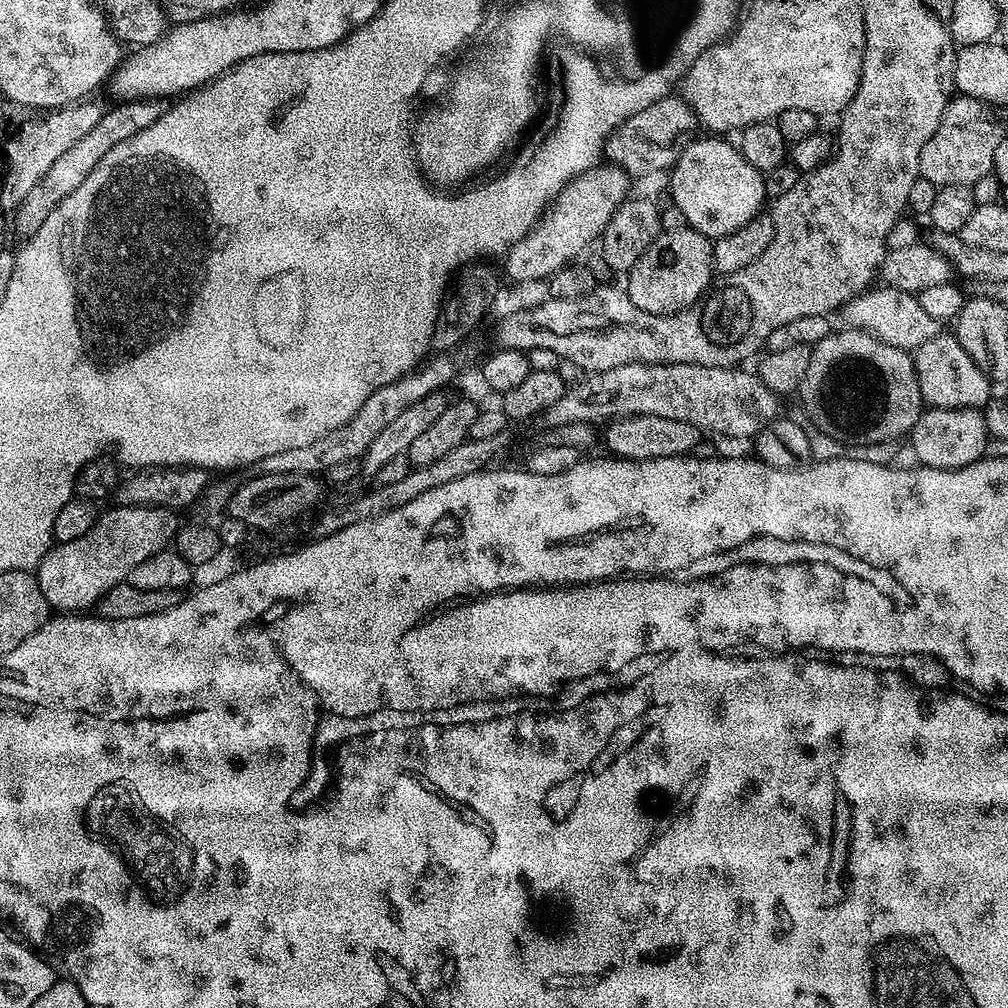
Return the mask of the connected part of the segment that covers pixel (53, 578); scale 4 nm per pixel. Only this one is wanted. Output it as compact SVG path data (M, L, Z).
M112 506L109 512L99 513L96 525L82 538L74 538L74 542L53 543L48 552L41 558L39 568L35 569L36 580L42 586L42 594L46 594L49 609L60 614L80 614L91 606L99 605L100 599L114 586L127 581L130 570L146 562L154 554L165 551L176 539L178 527L177 513L165 506L162 508L143 508L142 506Z

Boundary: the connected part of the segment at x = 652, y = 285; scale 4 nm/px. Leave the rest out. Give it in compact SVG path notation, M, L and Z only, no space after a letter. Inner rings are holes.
M690 227L661 231L660 236L650 242L642 258L638 258L631 272L627 273L626 291L634 306L650 314L672 316L696 303L714 280L712 246L713 241L709 237Z

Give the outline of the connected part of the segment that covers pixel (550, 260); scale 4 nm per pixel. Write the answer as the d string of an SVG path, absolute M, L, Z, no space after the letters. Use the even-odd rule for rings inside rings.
M601 162L578 174L558 193L550 207L517 244L512 245L503 261L512 280L547 281L559 268L565 268L587 244L595 245L606 230L614 210L629 199L630 177L618 165ZM508 260L508 261L507 261Z

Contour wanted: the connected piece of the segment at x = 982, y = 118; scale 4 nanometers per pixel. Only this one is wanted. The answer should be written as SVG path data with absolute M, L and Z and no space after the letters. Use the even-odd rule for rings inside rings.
M953 95L946 110L942 114L942 122L934 134L930 134L930 142L922 146L920 155L920 176L934 182L937 186L976 186L976 183L992 172L994 149L1002 135L1000 124L991 107L983 104L978 98Z

